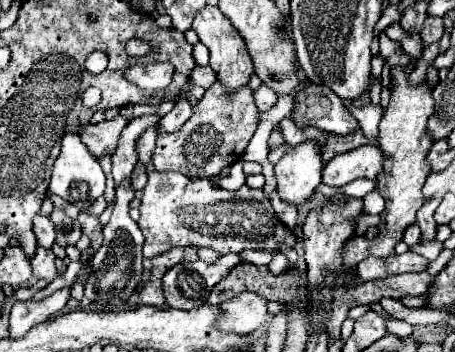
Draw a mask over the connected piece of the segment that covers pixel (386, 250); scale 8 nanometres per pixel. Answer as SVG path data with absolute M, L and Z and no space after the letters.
M410 59L408 65L398 65L392 67L390 71L390 83L392 83L392 97L390 97L390 105L384 111L384 117L380 121L380 149L390 157L390 161L386 161L384 165L384 173L378 179L378 193L384 197L386 201L386 209L382 211L382 225L380 233L368 241L364 237L352 237L350 241L346 241L344 245L344 267L354 269L364 255L376 255L376 257L388 257L394 253L394 245L402 239L404 229L408 225L412 225L416 221L416 211L422 207L424 197L422 197L422 185L426 181L426 177L432 173L432 167L428 167L428 151L432 147L432 137L426 129L426 121L428 117L434 113L434 97L432 97L432 89L428 87L426 81L412 85L410 73L414 71L414 63L416 59Z

